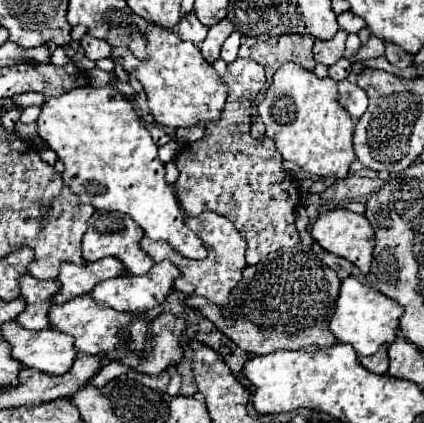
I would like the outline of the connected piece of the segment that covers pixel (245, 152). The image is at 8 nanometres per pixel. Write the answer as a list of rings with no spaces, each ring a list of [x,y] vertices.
[[[237,58],[227,66],[223,80],[227,84],[227,102],[221,118],[205,124],[201,140],[181,148],[173,160],[179,170],[173,188],[187,216],[199,216],[205,210],[213,210],[229,218],[247,240],[245,260],[247,266],[253,266],[269,252],[299,244],[295,208],[301,194],[293,178],[285,172],[283,158],[275,150],[273,140],[255,140],[249,134],[251,102],[257,92],[265,88],[265,68],[255,60]]]

